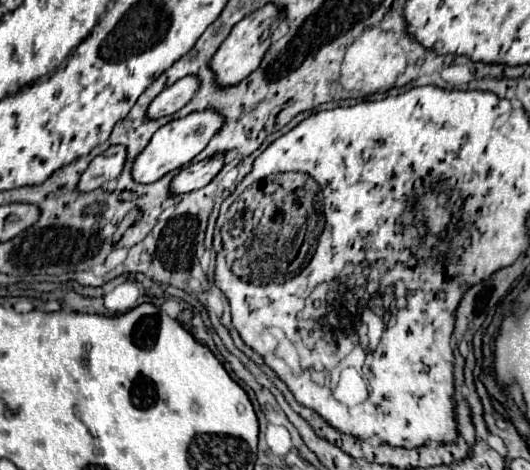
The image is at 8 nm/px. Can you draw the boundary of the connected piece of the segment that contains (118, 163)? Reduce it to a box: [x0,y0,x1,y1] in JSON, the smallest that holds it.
[79,145,127,191]

